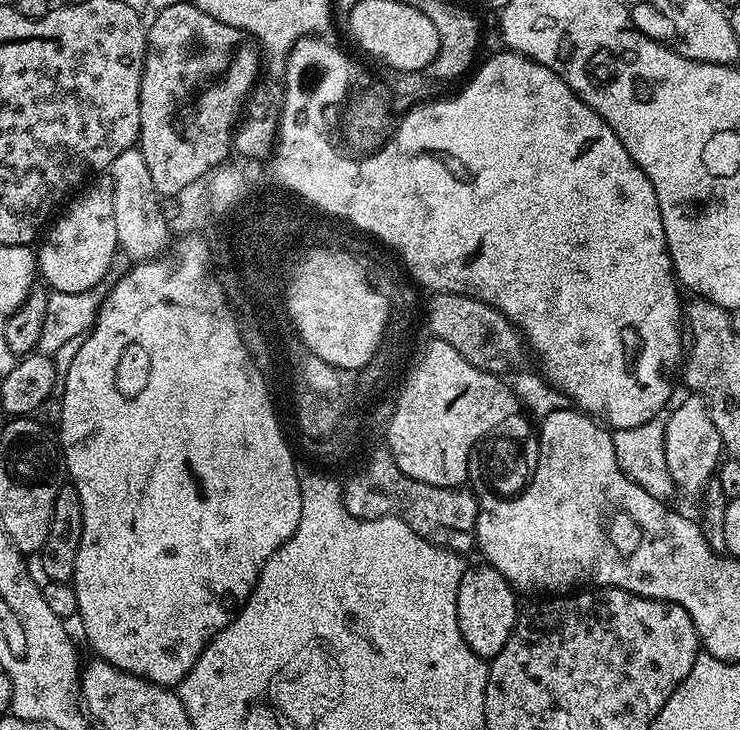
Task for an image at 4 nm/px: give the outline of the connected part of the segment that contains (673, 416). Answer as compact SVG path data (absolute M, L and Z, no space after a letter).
M695 394L685 395L685 400L667 413L664 449L666 466L672 475L673 485L688 496L699 497L710 481L715 477L722 459L720 435L708 413L708 403Z

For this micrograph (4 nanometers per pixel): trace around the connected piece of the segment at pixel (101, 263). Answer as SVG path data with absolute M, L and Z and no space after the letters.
M108 178L100 179L104 180L97 184L89 183L83 189L85 192L64 214L57 215L51 221L50 227L39 241L38 272L43 283L53 292L78 294L90 291L96 285L103 285L104 278L109 275L111 260L118 251L118 229L114 227L112 181Z

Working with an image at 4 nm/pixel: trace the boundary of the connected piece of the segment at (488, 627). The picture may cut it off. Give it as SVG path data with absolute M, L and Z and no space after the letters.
M485 562L479 564L477 568L465 567L462 582L458 582L458 626L462 630L462 638L466 638L466 646L470 646L474 654L491 658L510 638L514 623L512 602L517 593L498 569Z

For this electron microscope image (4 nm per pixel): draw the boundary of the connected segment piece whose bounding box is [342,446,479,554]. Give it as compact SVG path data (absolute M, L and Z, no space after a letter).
M387 447L380 449L368 460L361 472L356 472L348 481L343 481L344 505L354 518L373 520L383 516L396 516L410 526L410 530L426 538L431 544L448 548L451 552L468 554L477 547L475 523L478 522L479 502L477 493L468 486L443 488L410 478L394 462Z

